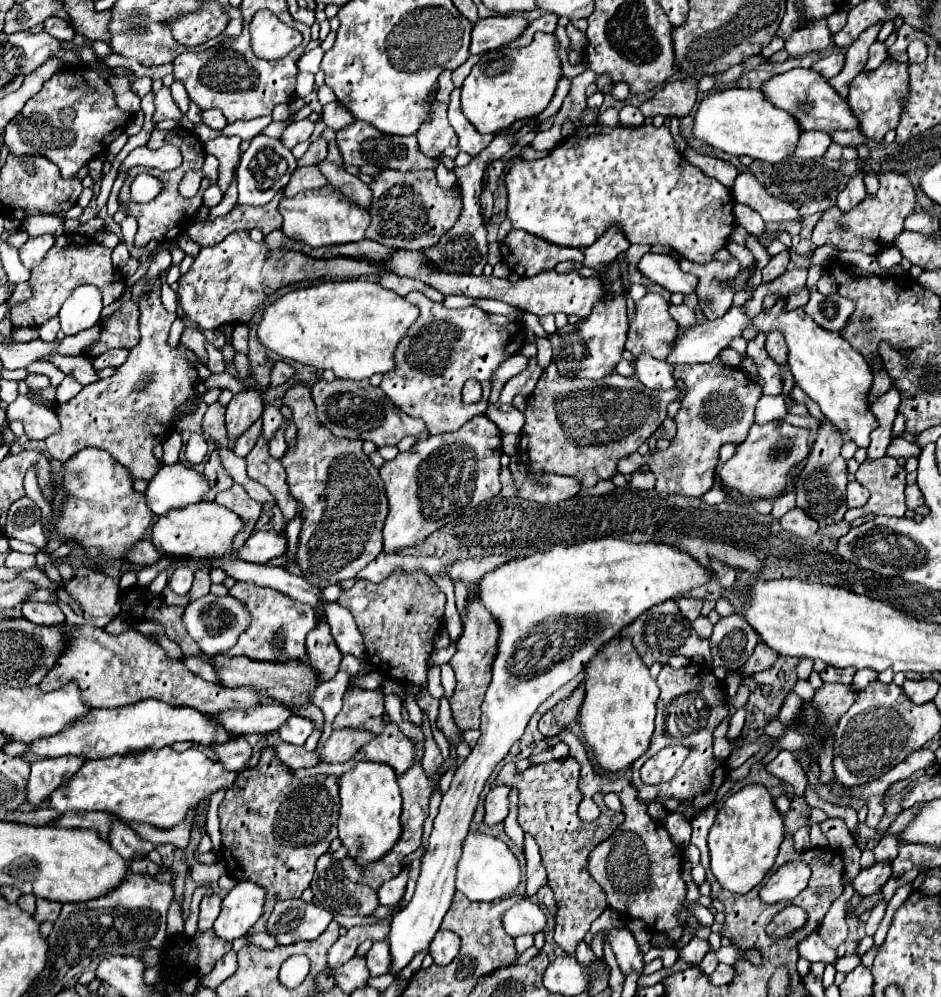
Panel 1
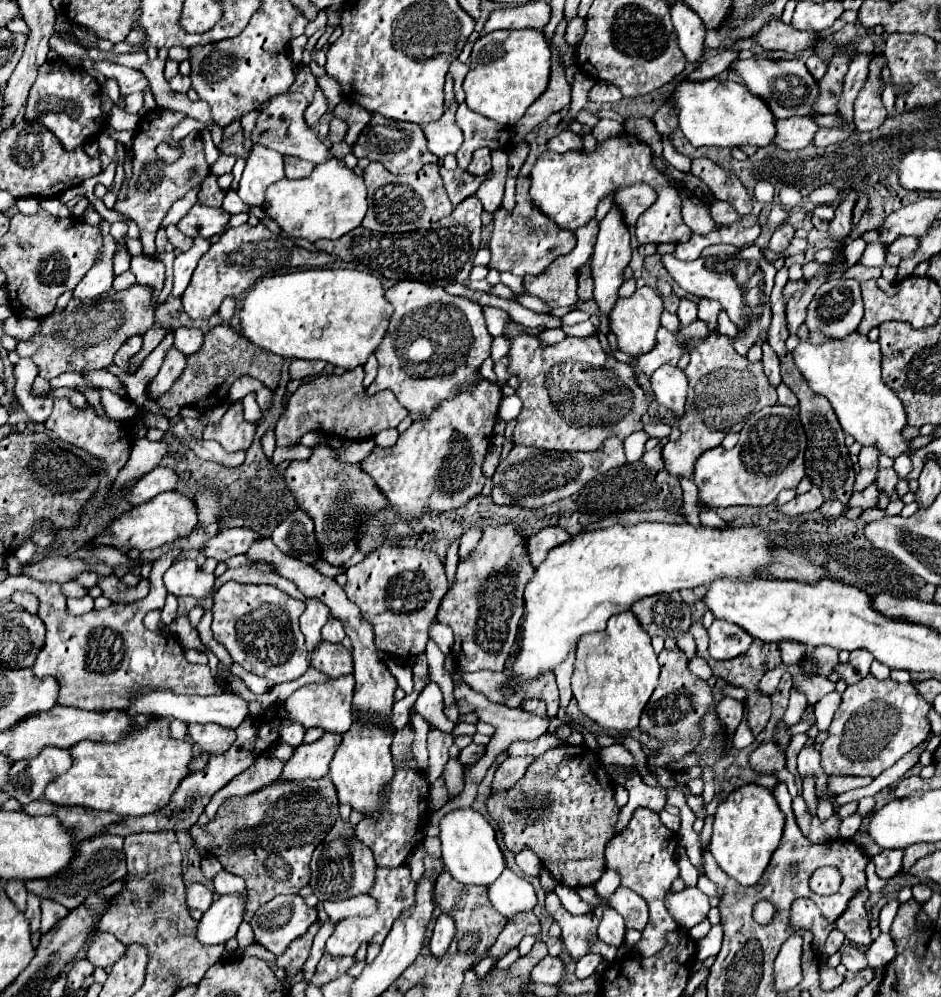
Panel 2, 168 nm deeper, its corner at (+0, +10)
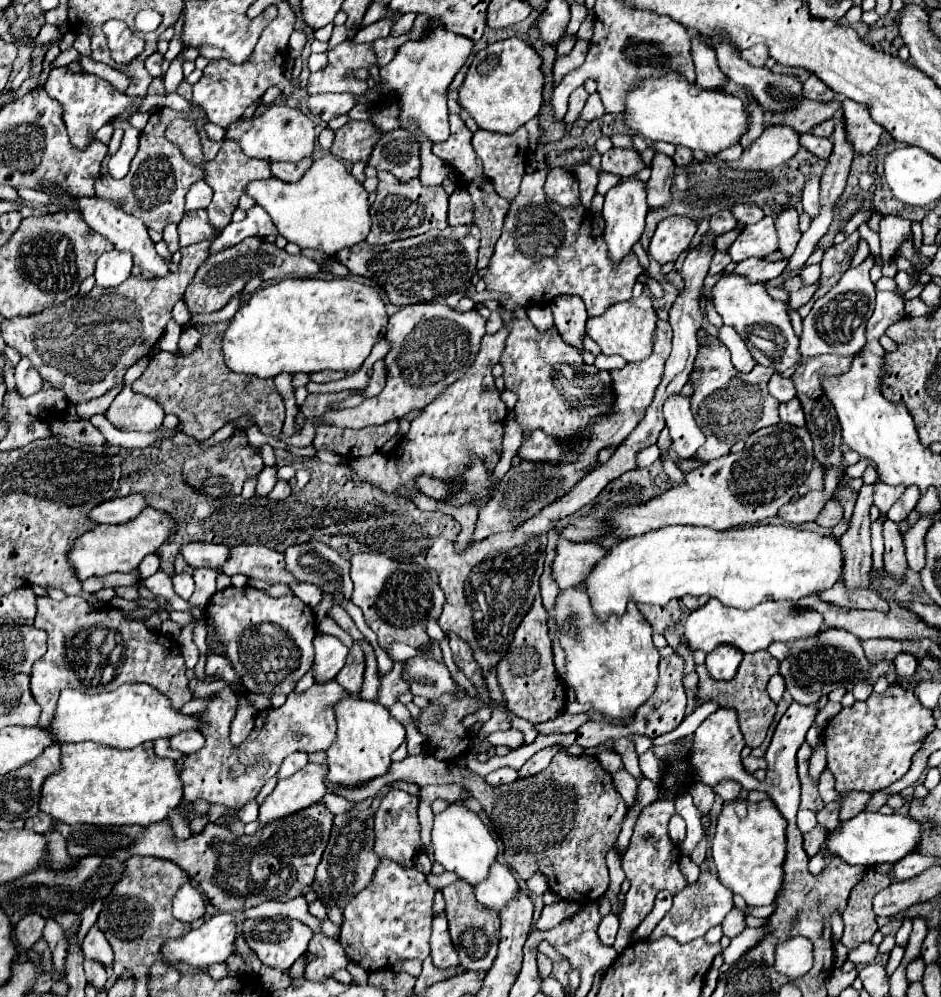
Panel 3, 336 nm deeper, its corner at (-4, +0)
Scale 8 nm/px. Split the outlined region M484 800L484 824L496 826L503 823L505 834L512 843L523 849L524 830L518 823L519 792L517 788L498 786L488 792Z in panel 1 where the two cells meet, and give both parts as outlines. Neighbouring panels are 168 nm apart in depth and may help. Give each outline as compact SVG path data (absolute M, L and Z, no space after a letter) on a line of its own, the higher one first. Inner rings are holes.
M498 786L488 792L484 800L484 824L496 826L504 822L509 813L509 786Z
M510 787L509 791L509 813L506 816L503 825L505 834L508 835L508 838L512 843L518 845L520 849L523 849L524 841L524 830L520 827L518 823L518 801L519 801L519 792L517 788Z

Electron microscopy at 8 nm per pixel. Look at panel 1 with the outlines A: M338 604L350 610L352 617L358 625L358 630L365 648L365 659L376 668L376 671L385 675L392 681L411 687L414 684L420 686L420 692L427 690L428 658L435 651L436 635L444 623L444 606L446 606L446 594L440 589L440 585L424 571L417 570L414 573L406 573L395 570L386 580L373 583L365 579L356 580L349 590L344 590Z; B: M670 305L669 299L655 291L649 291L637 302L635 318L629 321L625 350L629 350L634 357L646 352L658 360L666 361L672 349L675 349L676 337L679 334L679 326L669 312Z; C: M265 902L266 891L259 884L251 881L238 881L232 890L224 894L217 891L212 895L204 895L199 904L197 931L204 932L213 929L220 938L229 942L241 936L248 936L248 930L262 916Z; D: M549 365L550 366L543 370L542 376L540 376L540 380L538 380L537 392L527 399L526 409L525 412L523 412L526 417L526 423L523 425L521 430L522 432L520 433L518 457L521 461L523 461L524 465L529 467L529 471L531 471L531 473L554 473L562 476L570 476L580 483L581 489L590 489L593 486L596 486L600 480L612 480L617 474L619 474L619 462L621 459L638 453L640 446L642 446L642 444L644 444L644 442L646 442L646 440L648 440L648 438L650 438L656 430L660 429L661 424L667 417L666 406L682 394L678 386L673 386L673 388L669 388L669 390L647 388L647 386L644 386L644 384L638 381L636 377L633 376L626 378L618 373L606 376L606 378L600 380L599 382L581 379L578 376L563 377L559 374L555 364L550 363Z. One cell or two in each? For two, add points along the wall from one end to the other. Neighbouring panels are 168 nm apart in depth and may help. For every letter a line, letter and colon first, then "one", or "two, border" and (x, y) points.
A: one
B: one
C: two, border (222, 894), (220, 910), (212, 924), (213, 928)
D: one

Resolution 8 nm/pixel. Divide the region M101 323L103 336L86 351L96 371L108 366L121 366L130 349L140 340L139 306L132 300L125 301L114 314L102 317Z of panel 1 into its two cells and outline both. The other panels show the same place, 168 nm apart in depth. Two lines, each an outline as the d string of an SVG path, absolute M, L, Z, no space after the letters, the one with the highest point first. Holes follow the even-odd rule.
M132 300L125 301L122 307L109 317L102 317L104 331L96 343L86 351L87 357L94 359L110 349L130 349L140 340L139 306Z
M110 349L91 359L92 366L96 371L108 366L116 368L126 361L128 354L128 349Z

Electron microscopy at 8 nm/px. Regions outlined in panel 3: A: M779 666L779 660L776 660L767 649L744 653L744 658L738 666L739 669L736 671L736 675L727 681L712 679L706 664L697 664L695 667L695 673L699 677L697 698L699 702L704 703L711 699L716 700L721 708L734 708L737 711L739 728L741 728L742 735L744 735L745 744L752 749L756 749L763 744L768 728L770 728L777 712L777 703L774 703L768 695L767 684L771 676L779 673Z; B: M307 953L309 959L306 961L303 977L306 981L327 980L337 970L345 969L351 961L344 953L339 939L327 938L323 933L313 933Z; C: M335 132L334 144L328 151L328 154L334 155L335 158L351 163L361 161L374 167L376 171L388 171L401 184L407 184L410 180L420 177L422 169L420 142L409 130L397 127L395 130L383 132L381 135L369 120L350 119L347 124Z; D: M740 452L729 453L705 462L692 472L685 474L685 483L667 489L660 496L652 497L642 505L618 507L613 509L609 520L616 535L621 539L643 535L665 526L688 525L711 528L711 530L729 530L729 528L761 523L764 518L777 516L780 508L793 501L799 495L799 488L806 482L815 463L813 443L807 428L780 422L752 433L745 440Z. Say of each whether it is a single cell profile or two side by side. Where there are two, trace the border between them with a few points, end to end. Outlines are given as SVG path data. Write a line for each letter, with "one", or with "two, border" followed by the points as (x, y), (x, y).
A: one
B: one
C: two, border (381, 135), (372, 147), (366, 160), (367, 162)
D: one

